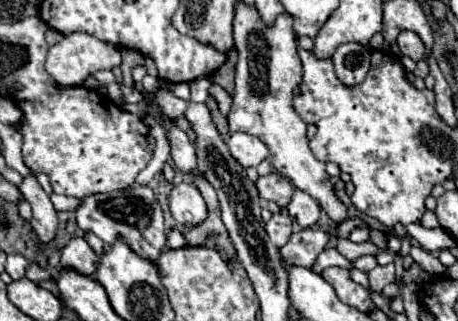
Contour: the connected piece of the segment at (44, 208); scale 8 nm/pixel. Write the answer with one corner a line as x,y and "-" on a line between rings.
26,177
20,185
20,191
24,193
26,201
32,205
34,217
32,217
32,229
42,245
56,239
58,233
58,215
56,209
50,203
50,197
44,193
40,183
34,177

